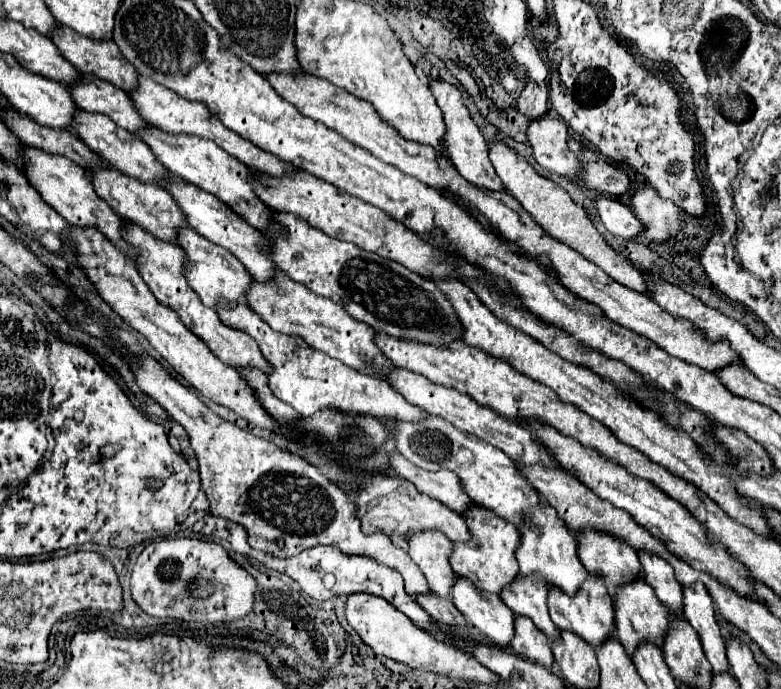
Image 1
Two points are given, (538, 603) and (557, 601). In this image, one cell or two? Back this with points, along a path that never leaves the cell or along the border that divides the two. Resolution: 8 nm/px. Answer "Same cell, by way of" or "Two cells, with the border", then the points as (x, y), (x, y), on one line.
Two cells, with the border (549, 586), (549, 614), (551, 615), (552, 621), (556, 624), (556, 627), (558, 627), (558, 629), (561, 629), (561, 631)

